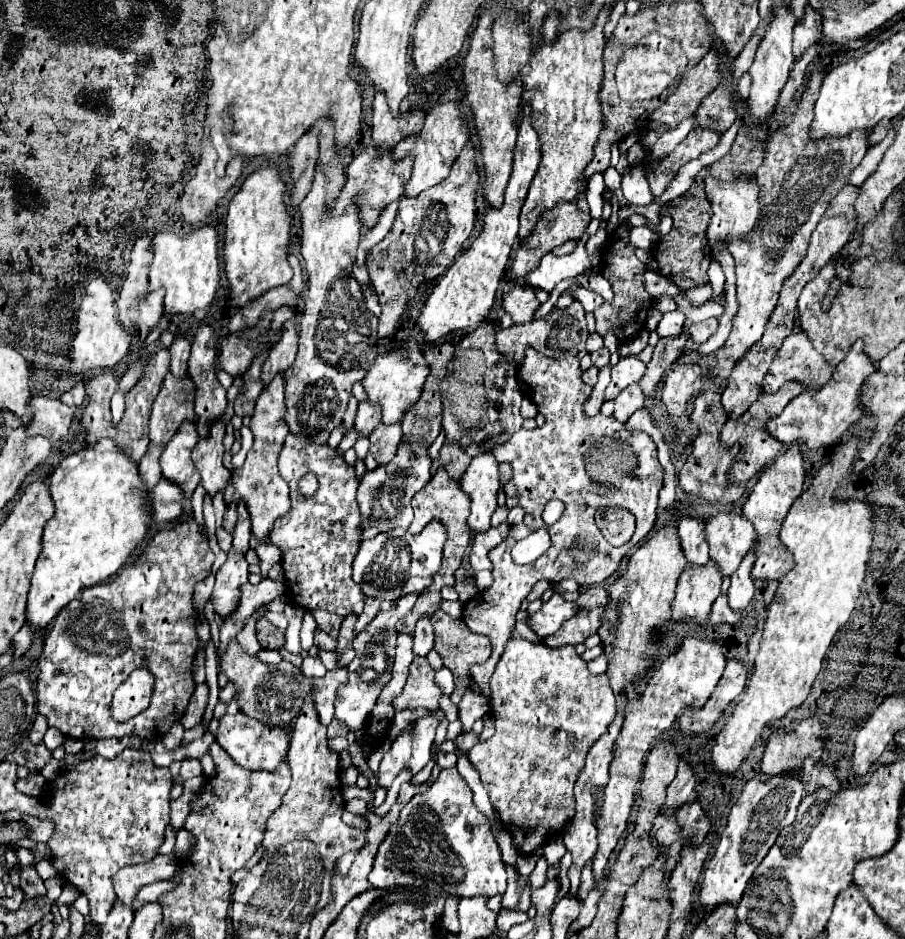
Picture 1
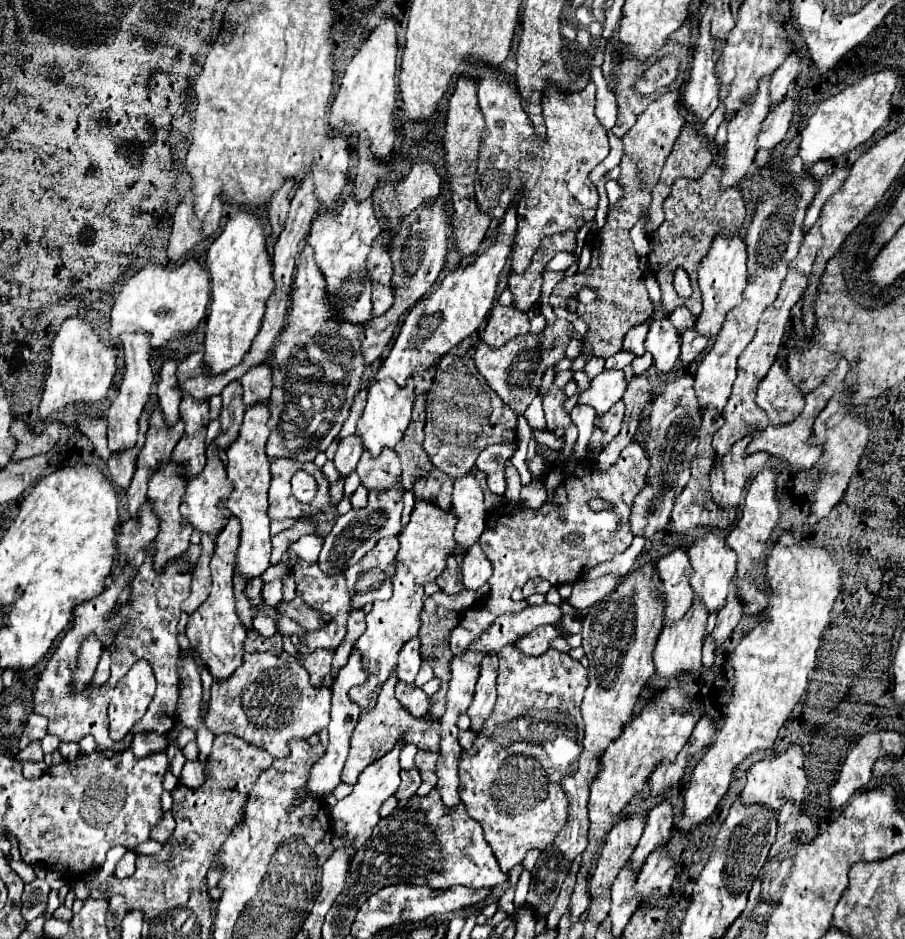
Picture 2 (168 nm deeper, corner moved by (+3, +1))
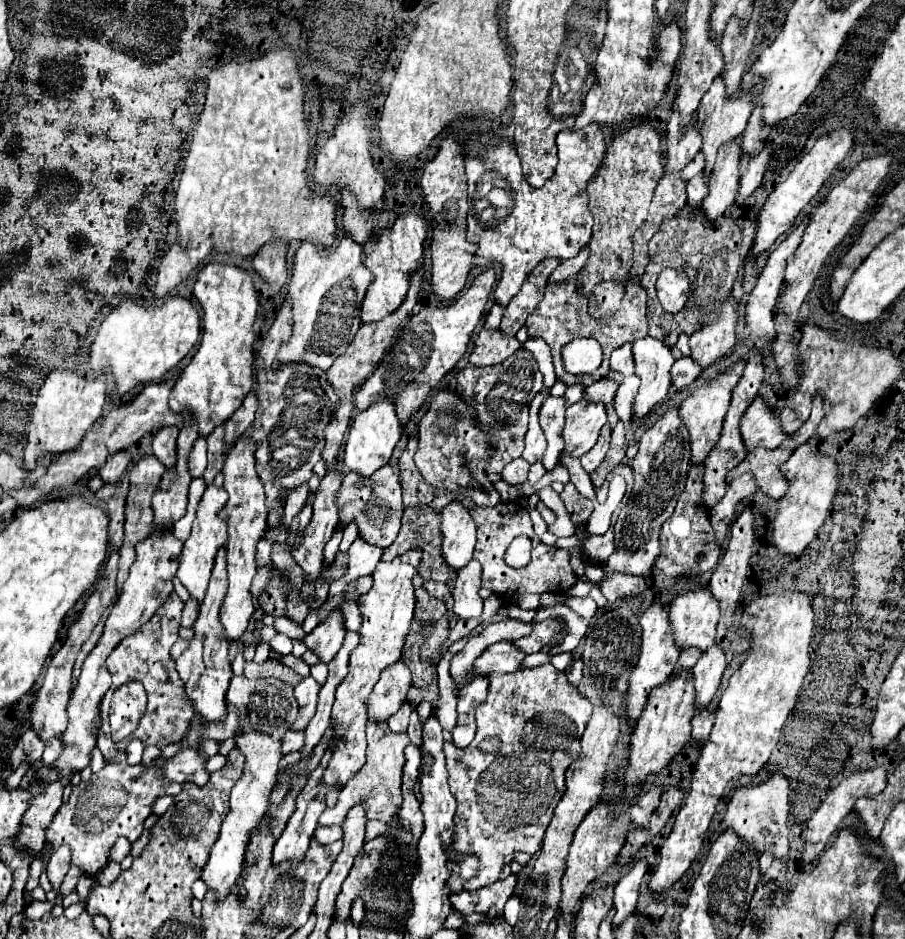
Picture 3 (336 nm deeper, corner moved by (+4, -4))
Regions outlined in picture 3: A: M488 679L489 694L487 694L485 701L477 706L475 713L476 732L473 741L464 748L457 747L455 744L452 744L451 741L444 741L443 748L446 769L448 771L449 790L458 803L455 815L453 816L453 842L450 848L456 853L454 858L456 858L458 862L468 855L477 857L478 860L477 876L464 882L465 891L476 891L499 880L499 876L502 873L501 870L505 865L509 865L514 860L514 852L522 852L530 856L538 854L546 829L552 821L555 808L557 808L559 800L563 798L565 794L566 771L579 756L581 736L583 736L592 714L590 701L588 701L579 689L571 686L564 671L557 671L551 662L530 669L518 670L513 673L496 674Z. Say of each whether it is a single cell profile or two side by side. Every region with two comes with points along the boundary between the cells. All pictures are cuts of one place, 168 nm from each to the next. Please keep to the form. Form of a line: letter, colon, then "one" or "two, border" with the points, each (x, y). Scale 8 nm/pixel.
A: one

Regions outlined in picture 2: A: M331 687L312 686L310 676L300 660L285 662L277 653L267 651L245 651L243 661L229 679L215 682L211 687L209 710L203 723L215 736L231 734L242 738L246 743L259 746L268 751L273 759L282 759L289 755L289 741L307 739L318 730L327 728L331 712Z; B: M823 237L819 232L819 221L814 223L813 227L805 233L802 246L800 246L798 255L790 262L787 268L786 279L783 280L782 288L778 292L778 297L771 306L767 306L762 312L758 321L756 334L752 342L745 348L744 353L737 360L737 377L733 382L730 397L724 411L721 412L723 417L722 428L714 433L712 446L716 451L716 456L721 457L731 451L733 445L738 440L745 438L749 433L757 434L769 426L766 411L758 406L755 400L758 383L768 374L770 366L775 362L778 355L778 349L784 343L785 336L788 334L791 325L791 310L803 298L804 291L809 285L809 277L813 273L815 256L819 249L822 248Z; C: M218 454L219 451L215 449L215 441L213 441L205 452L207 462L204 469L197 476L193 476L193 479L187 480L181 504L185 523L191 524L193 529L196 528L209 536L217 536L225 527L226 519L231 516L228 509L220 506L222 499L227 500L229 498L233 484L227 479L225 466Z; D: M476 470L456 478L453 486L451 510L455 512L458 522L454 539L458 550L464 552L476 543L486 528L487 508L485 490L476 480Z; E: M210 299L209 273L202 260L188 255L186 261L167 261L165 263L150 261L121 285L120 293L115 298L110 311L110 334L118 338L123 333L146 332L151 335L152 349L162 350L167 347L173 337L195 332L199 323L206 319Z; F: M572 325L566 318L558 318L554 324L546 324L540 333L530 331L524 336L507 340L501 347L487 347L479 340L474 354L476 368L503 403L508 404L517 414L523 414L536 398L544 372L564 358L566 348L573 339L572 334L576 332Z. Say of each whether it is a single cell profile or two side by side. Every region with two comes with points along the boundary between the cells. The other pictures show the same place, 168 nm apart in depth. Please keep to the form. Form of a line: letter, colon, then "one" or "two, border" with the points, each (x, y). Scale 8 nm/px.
A: one
B: one
C: one
D: one
E: one
F: one

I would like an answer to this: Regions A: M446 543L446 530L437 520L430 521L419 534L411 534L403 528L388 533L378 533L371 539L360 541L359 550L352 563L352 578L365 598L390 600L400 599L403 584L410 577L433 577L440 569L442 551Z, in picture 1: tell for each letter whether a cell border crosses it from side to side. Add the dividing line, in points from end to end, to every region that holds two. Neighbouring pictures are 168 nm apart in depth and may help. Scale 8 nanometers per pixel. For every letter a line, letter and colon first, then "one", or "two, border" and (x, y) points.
A: one

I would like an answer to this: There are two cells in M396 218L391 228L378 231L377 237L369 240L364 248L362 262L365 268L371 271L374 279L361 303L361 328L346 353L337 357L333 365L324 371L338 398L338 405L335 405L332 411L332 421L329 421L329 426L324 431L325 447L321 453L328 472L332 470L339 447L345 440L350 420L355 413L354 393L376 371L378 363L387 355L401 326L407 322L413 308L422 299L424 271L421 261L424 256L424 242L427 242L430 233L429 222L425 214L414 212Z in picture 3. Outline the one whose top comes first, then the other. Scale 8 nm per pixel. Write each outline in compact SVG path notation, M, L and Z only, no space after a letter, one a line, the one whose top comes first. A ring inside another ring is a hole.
M412 212L396 218L391 228L378 231L377 237L369 240L364 248L362 262L374 279L361 303L362 324L378 323L398 309L409 292L412 273L421 267L424 242L427 242L430 233L425 214Z
M422 268L416 269L415 273L412 273L412 278L410 282L410 289L403 303L395 309L393 313L389 314L387 317L381 319L378 323L372 324L361 324L361 328L355 334L352 344L349 344L349 348L346 349L344 355L340 355L333 362L333 365L324 371L326 373L327 380L329 381L331 387L335 390L337 394L338 405L332 411L332 421L329 421L328 428L325 428L324 438L325 447L324 451L321 453L321 459L325 462L326 470L329 472L332 470L332 465L334 464L335 457L337 457L337 452L339 447L341 447L342 442L344 442L345 437L350 427L350 420L352 420L354 410L354 393L358 390L359 386L365 383L366 379L370 377L381 362L383 356L387 355L387 352L394 342L394 338L401 326L407 322L408 318L411 316L411 312L418 301L422 299L422 285L424 284L424 271Z

